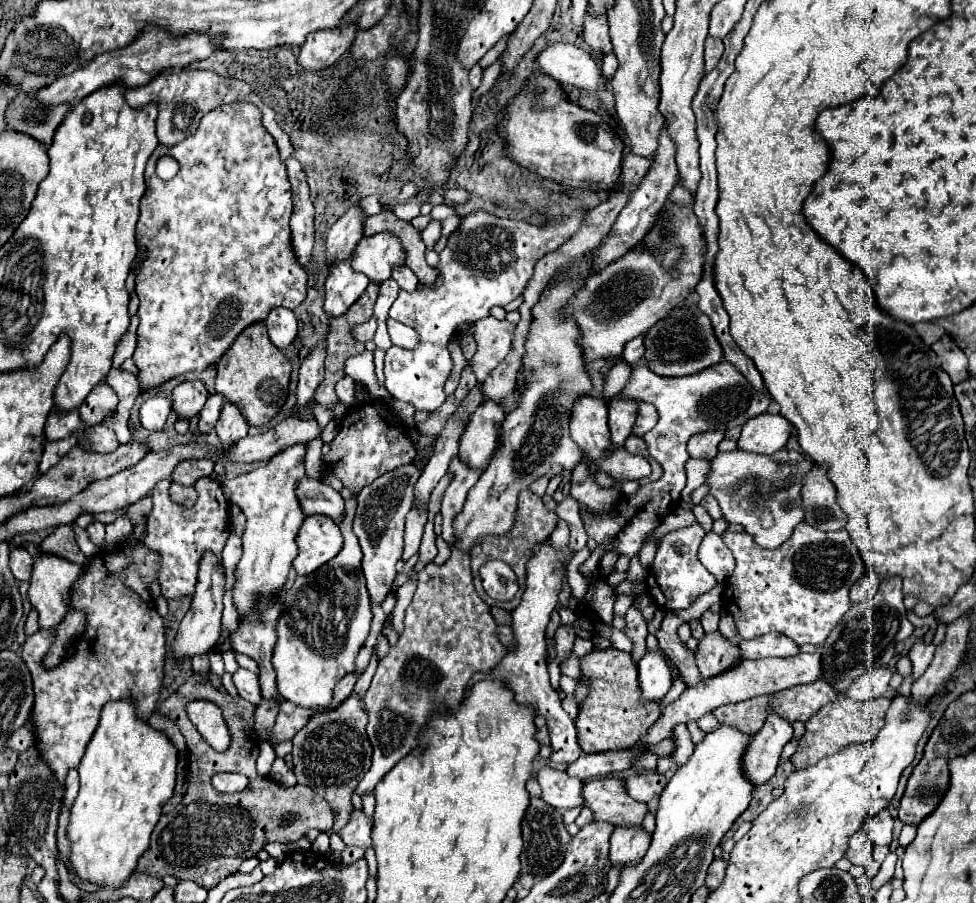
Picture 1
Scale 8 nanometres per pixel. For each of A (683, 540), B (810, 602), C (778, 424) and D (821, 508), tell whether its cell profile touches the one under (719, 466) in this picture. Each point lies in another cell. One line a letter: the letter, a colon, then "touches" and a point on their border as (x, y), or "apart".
A: apart
B: touches (773, 548)
C: touches (760, 453)
D: touches (801, 494)

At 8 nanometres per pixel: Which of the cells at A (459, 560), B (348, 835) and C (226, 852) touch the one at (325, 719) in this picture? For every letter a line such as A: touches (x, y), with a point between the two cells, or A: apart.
A: touches (369, 741)
B: touches (347, 822)
C: touches (323, 797)

